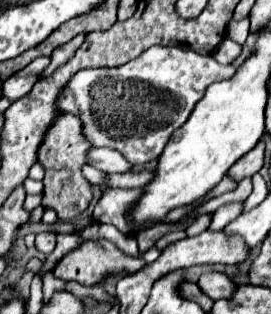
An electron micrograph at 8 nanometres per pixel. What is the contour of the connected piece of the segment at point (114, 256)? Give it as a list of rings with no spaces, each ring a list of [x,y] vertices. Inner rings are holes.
[[[83,240],[81,246],[67,252],[65,258],[57,262],[53,274],[61,280],[77,280],[83,286],[99,282],[103,276],[125,272],[137,272],[145,266],[141,258],[125,256],[109,240]]]

